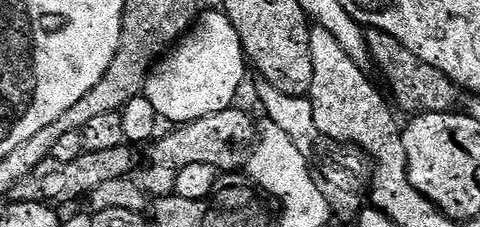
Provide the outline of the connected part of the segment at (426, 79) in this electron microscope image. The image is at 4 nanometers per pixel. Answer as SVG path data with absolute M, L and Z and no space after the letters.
M375 30L369 31L367 38L371 63L373 65L376 63L377 70L384 75L384 80L388 83L387 95L394 104L396 99L395 107L401 113L404 111L408 112L407 114L421 116L435 112L451 112L461 103L462 90L458 85L450 78L446 78L442 70L434 70L434 66L426 66L426 62L422 62L418 54L410 54L410 50L406 50L406 46L398 42L398 38L390 38L390 34Z

